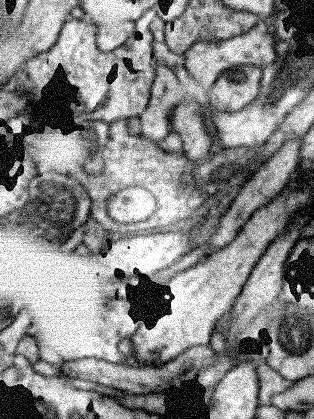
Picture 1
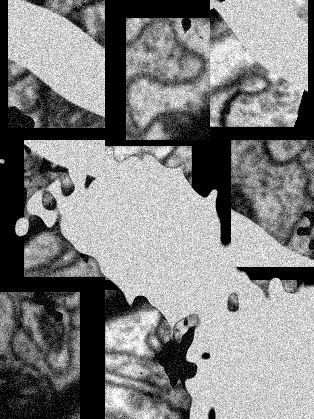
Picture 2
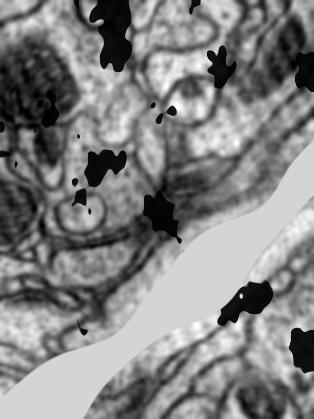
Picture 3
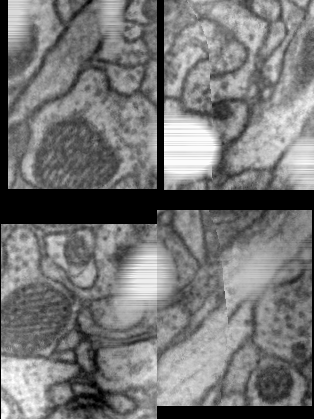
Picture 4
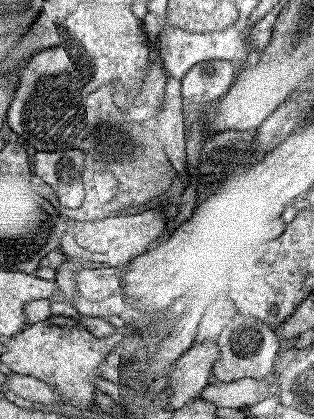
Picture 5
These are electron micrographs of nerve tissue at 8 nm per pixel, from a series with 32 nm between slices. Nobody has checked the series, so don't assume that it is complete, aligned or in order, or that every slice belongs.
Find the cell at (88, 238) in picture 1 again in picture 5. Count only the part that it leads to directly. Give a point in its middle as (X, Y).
(67, 277)

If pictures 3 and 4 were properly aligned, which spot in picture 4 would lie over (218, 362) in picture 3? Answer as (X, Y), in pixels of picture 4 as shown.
(236, 355)

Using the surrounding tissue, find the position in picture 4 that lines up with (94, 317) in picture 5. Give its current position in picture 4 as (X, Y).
(117, 394)

